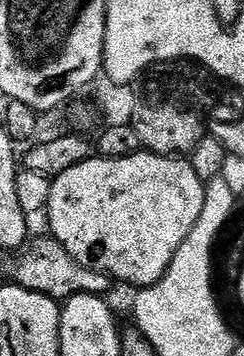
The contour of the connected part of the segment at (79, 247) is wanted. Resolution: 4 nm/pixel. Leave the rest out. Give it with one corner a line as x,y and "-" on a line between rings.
145,151
136,155
124,155
124,159
108,159
92,155
76,167
68,167
52,180
52,195
48,195
48,207
44,217
50,220
49,236
58,240
84,267
105,273
115,282
127,281
133,287
154,285
168,271
176,251
188,239
200,211
204,211
205,184
192,171
189,160
182,157
165,157

